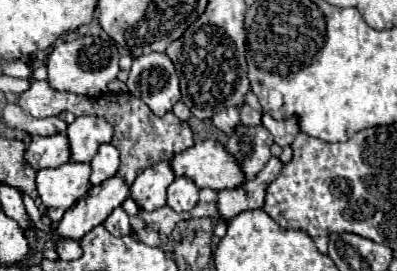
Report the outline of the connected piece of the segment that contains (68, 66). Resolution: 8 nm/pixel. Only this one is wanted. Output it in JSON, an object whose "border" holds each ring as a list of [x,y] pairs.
{"border":[[[80,36],[72,42],[58,42],[46,60],[48,84],[54,90],[66,90],[82,96],[102,96],[106,86],[118,74],[118,48],[114,42],[104,41],[98,37]]]}

